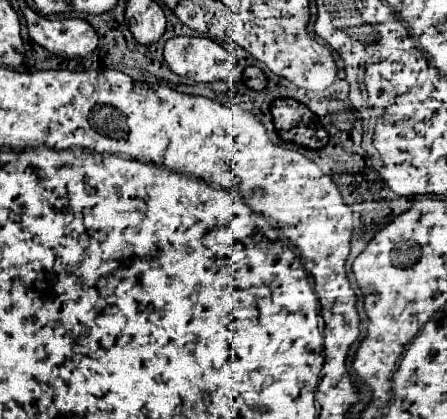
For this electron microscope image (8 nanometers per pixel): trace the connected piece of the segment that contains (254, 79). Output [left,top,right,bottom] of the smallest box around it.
[243,66,267,90]

